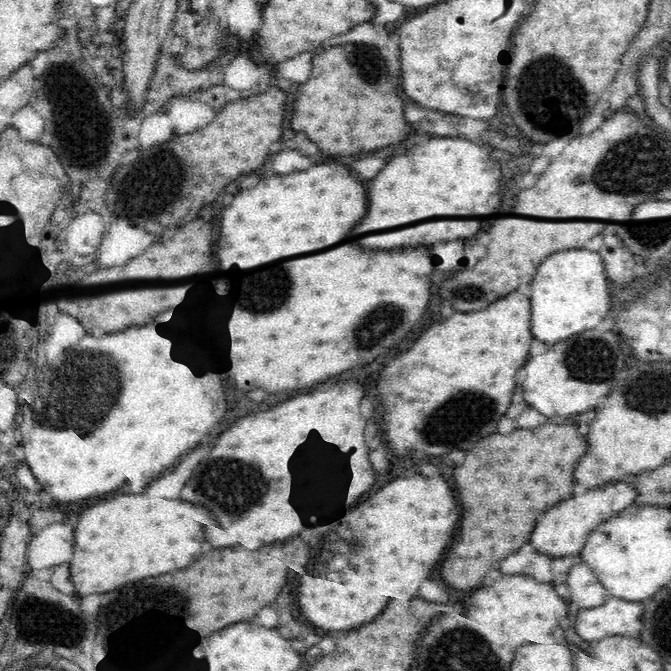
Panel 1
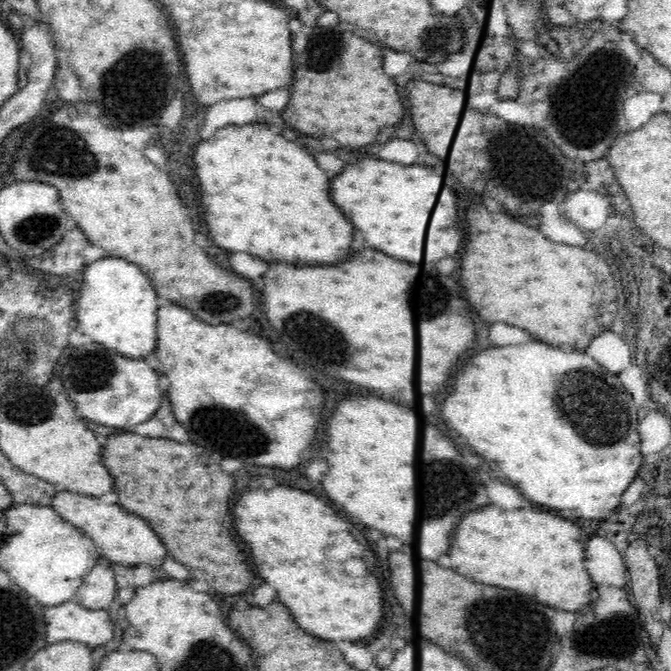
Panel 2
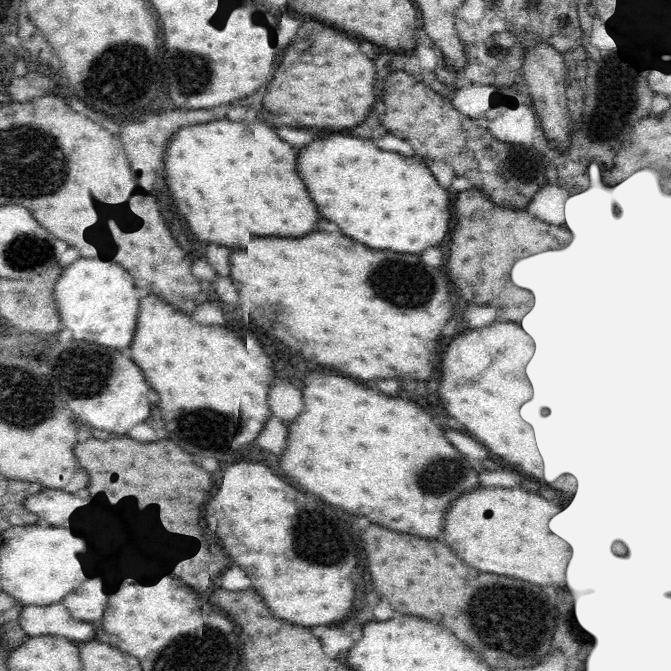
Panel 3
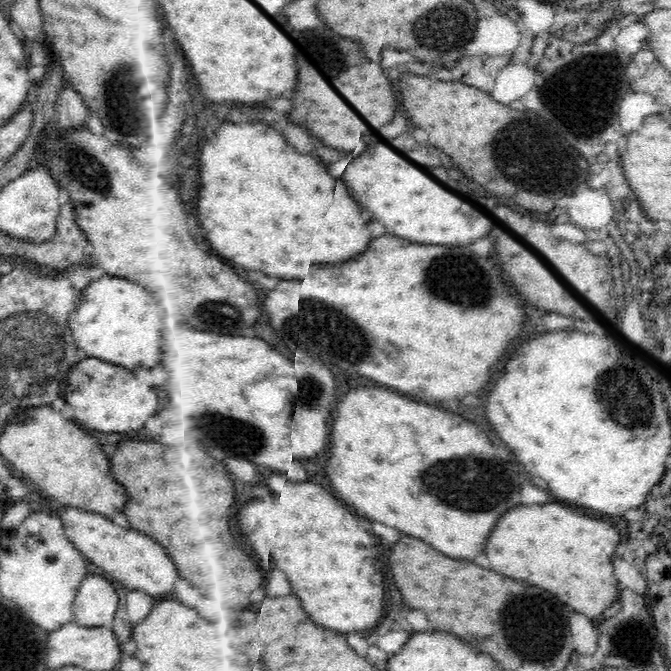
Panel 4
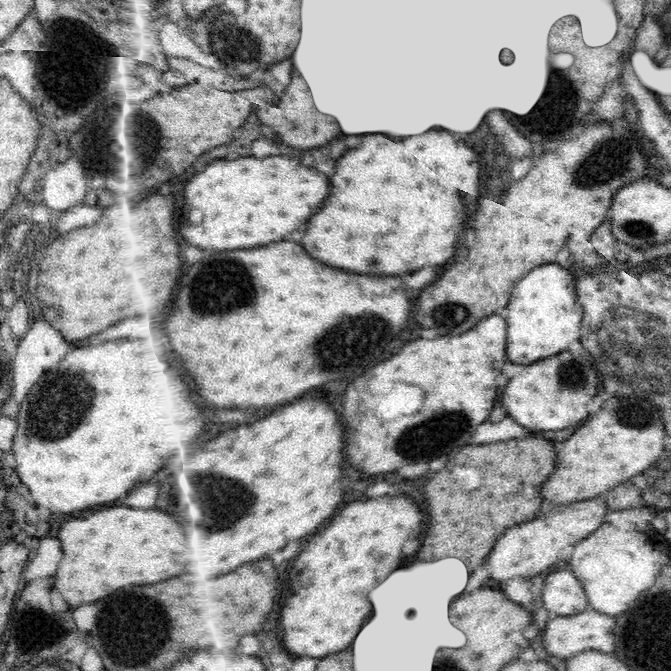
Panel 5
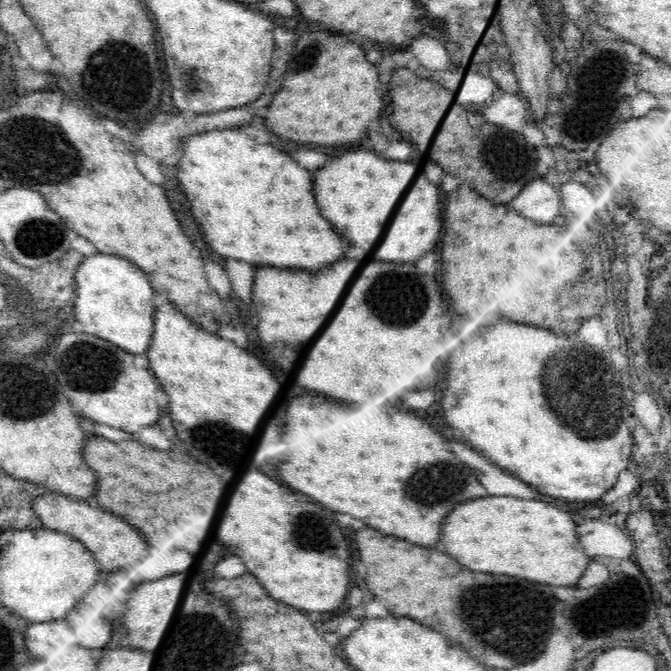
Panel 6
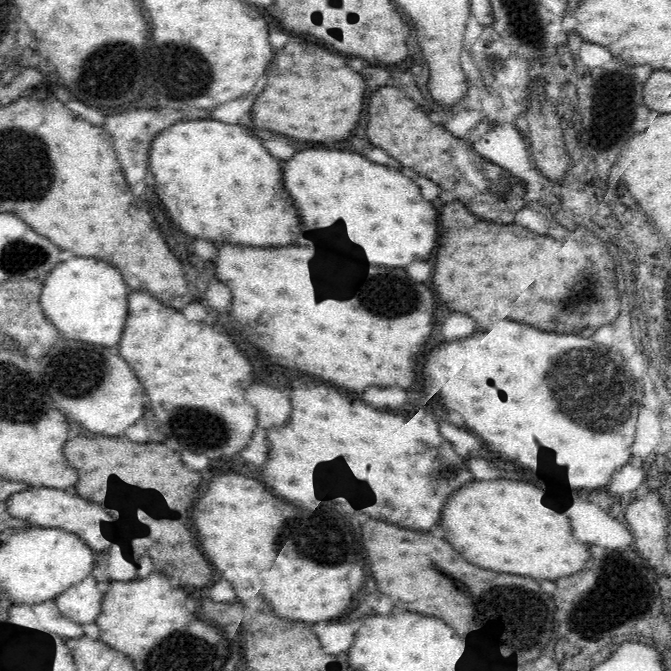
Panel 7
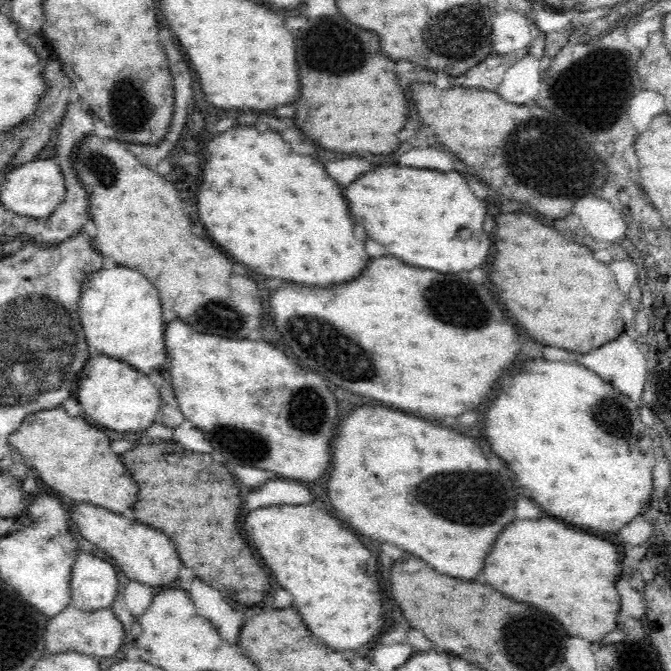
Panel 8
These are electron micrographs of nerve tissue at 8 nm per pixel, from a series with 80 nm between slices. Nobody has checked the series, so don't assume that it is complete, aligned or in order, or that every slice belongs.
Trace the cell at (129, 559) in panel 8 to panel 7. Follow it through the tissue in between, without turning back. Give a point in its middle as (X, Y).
(44, 507)

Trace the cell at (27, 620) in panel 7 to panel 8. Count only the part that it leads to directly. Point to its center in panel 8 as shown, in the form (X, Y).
(98, 632)

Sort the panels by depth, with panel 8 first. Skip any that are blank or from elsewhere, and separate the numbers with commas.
8, 4, 5, 2, 1, 6, 3, 7

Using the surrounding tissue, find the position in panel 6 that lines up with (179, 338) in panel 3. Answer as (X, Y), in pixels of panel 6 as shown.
(191, 348)

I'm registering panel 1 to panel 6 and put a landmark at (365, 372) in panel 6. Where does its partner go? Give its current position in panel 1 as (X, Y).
(299, 354)

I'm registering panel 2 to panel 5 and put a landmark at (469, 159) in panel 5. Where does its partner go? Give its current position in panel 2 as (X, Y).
(209, 150)

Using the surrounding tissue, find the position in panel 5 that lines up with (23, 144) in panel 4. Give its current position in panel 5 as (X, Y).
(651, 149)

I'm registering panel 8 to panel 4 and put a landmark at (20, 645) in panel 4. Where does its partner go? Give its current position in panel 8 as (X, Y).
(19, 626)

